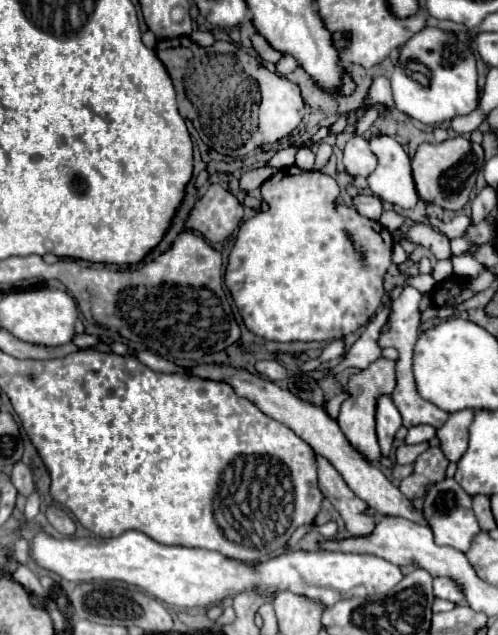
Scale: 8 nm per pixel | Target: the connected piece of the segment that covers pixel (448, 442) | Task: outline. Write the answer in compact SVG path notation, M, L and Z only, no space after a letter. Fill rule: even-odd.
M460 410L450 414L448 422L438 430L440 450L448 462L458 462L468 450L468 428L474 420L472 410Z

